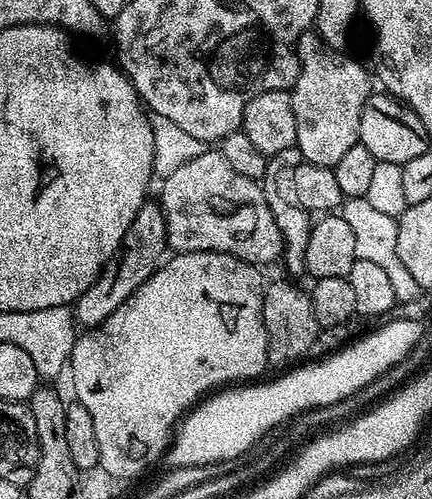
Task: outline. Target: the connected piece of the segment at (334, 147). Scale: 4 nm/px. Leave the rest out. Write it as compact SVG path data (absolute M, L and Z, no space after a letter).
M316 31L301 35L296 47L300 74L290 90L294 123L298 123L295 145L302 151L304 160L315 165L336 165L338 159L342 159L342 155L346 155L346 151L350 151L360 139L362 107L373 89L367 71L346 54L329 45Z

